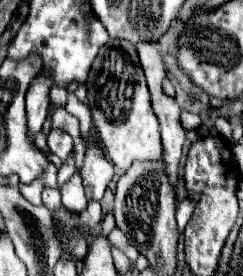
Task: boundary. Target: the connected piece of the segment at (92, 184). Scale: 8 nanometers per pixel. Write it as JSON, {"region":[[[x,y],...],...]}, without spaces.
{"region":[[[88,144],[86,156],[84,156],[84,166],[82,166],[82,178],[84,178],[84,190],[88,200],[102,200],[104,190],[108,182],[114,176],[112,164],[96,152],[94,144]]]}

